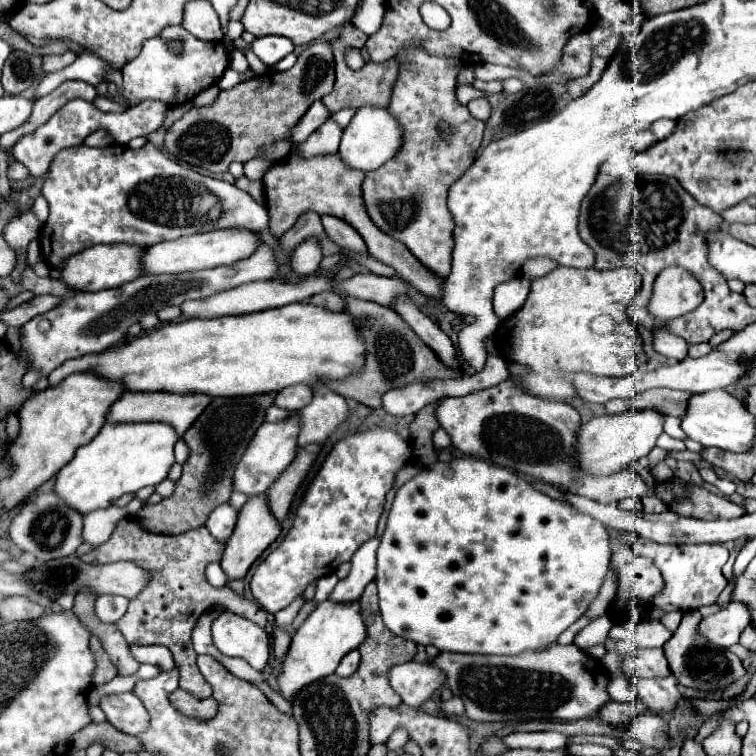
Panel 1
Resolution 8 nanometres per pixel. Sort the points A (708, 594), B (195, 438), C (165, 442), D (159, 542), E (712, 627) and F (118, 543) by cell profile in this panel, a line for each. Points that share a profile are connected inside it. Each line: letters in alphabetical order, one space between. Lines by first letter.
A
B
C
D F
E

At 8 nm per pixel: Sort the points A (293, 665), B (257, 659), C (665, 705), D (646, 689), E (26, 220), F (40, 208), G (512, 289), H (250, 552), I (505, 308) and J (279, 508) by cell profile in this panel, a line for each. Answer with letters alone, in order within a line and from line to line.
A
B
C D
E
F
G I
H
J

